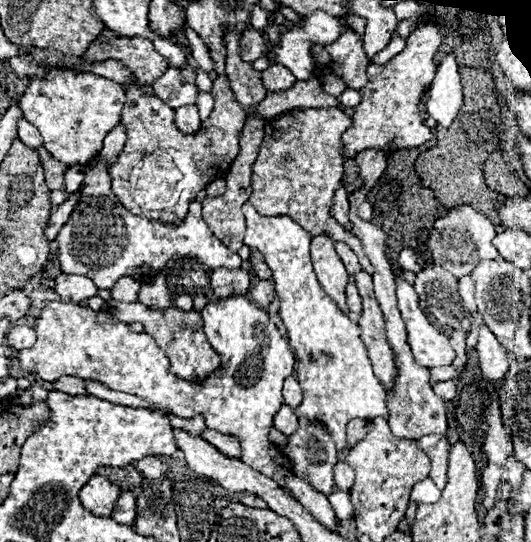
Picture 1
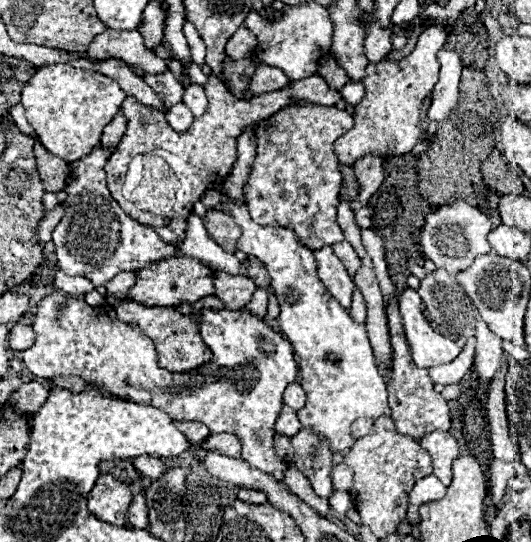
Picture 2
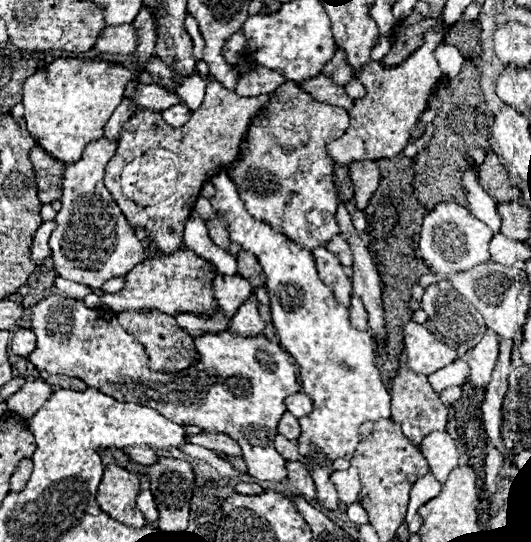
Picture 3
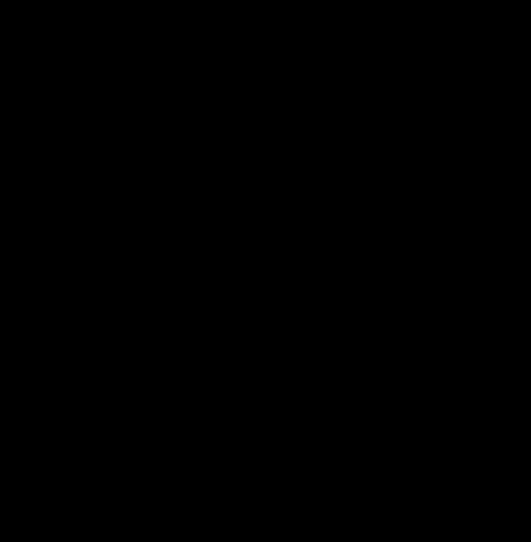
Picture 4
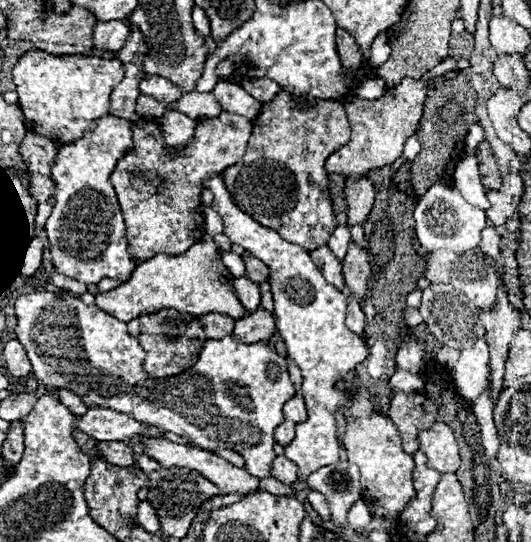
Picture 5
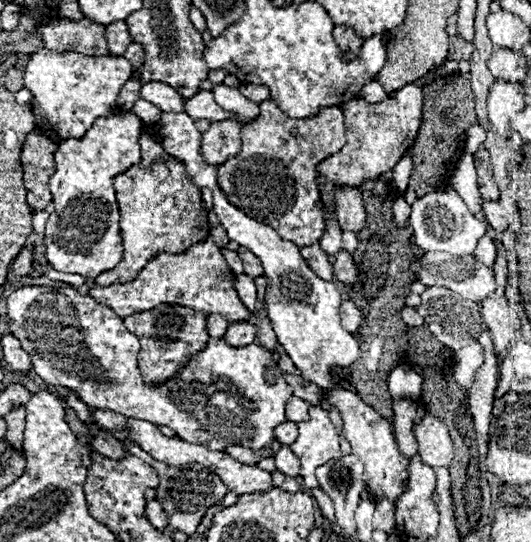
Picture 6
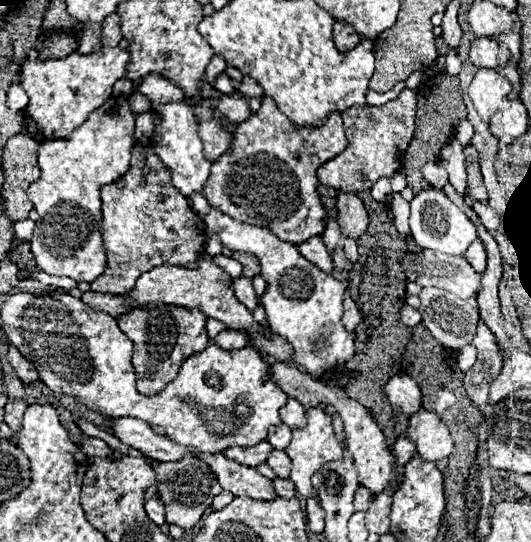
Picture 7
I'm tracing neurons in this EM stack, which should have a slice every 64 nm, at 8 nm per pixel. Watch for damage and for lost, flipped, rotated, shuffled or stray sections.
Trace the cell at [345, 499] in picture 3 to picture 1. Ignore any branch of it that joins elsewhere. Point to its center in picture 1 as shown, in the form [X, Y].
[344, 476]

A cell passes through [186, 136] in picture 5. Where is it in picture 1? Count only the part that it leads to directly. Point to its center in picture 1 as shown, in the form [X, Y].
[188, 116]

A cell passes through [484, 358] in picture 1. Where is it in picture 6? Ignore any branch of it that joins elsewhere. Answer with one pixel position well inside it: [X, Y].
[469, 359]

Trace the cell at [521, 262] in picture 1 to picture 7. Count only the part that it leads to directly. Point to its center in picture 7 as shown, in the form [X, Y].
[477, 256]

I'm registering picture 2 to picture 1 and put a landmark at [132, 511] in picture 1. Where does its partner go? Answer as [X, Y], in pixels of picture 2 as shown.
[140, 512]

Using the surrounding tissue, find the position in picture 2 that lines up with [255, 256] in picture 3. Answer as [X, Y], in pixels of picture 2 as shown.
[259, 259]

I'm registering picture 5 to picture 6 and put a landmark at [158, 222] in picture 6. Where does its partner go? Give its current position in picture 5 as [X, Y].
[156, 224]

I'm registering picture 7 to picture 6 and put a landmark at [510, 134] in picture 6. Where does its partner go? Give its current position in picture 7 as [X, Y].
[498, 132]

